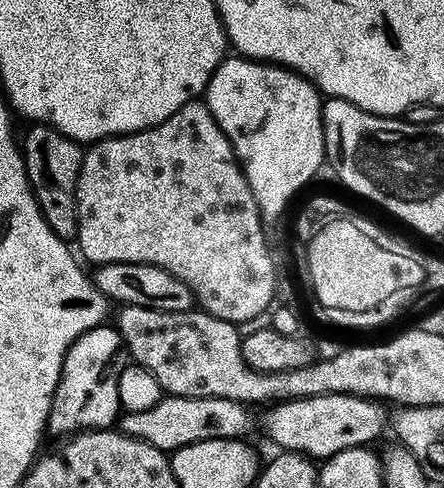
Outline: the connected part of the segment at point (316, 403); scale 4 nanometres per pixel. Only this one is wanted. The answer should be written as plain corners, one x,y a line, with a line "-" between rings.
332,394
332,395
315,395
313,397
305,397
304,399
288,399
286,401
279,401
274,404
275,407
271,412
268,413
267,416
263,419
263,427
267,430
267,435
272,439
273,442
279,446
279,449
282,449
287,453
298,453
300,455
305,455
310,457
315,461
322,461
328,459
330,455
336,455
337,453
341,453
345,449
349,449
350,447
361,447
364,445
374,444
374,439
378,437
379,434
382,433
383,430
388,430
389,427
389,411
387,415
387,411
382,407
384,405
382,402
376,401
371,397
364,397
361,395
344,395
344,394

